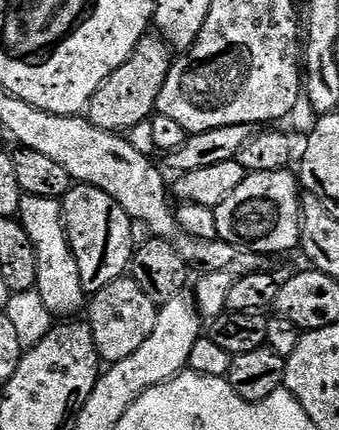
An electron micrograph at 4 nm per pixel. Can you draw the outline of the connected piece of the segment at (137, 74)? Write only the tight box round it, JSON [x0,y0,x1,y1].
[88,35,172,135]

